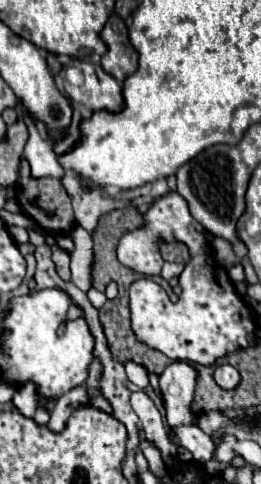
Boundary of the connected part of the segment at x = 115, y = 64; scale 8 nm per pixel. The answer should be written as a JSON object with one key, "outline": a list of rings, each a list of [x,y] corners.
{"outline":[[[111,23],[105,25],[101,31],[103,41],[107,43],[109,51],[101,57],[101,67],[113,75],[119,83],[123,83],[129,75],[133,75],[139,67],[139,53],[131,47],[129,37],[121,37]]]}

